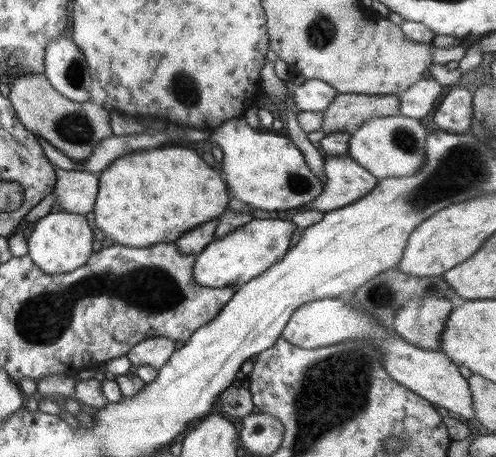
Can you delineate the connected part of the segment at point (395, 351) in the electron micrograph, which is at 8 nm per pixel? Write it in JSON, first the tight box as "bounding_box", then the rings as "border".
{"bounding_box":[280,297,476,419],"border":[[[326,297],[304,303],[295,310],[280,335],[284,340],[303,349],[335,345],[345,340],[365,340],[383,354],[383,367],[405,388],[437,405],[442,412],[453,411],[463,419],[476,419],[467,378],[461,376],[458,365],[443,351],[419,349],[407,343],[394,329],[384,327],[365,309],[351,307],[346,298]]]}

